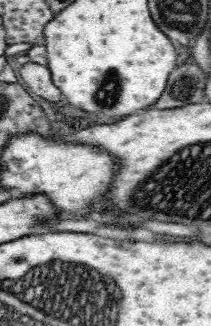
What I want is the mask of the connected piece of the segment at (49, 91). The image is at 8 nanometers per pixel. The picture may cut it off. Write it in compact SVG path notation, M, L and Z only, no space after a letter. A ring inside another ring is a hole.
M25 63L19 71L23 85L27 85L27 89L31 91L31 95L39 95L51 103L61 101L61 89L53 83L53 75L51 69L39 63Z

